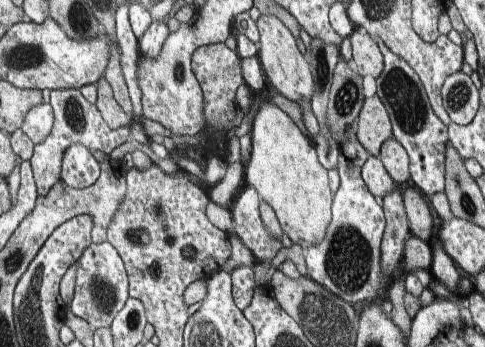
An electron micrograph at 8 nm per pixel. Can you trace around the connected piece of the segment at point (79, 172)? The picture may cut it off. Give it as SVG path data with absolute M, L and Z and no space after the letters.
M71 145L64 153L60 179L73 189L83 189L93 185L99 174L101 165L84 145Z

